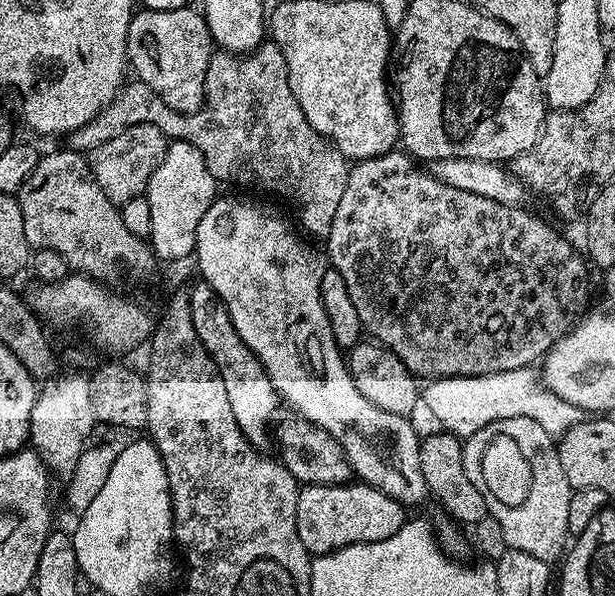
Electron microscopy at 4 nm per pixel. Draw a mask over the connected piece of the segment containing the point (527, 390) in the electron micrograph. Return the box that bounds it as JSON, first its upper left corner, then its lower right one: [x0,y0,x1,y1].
[421,369,583,438]

